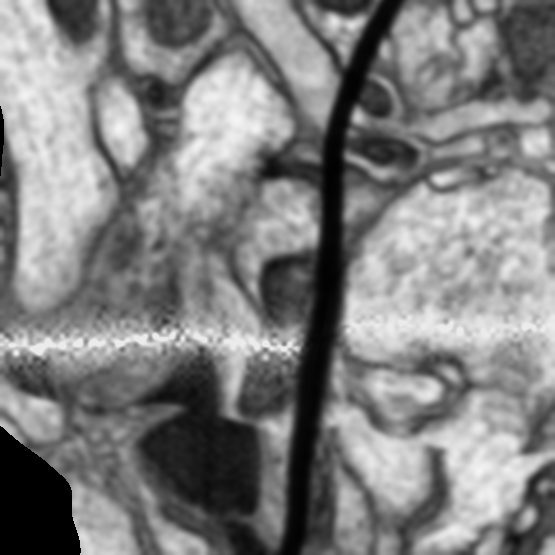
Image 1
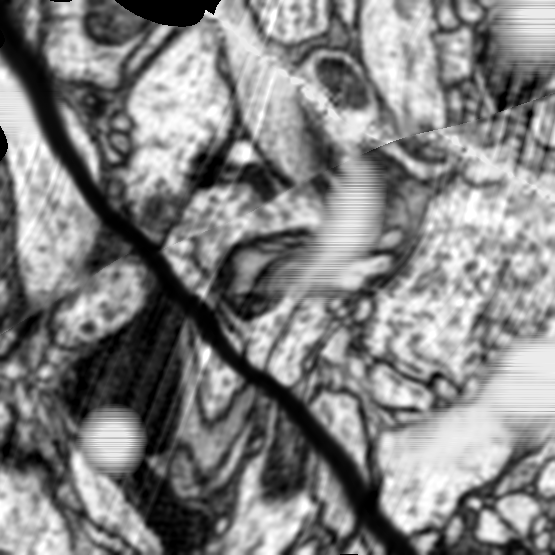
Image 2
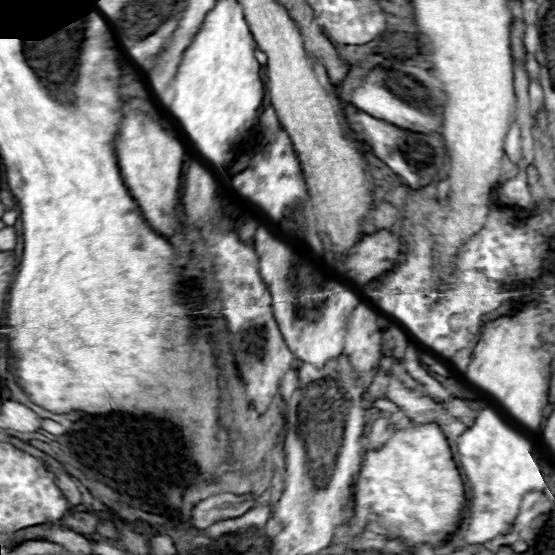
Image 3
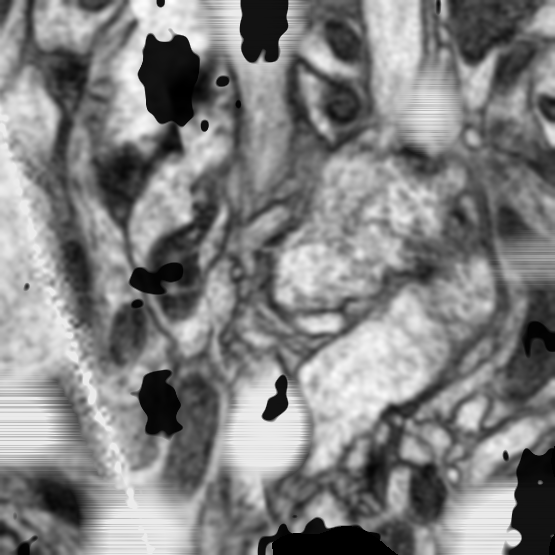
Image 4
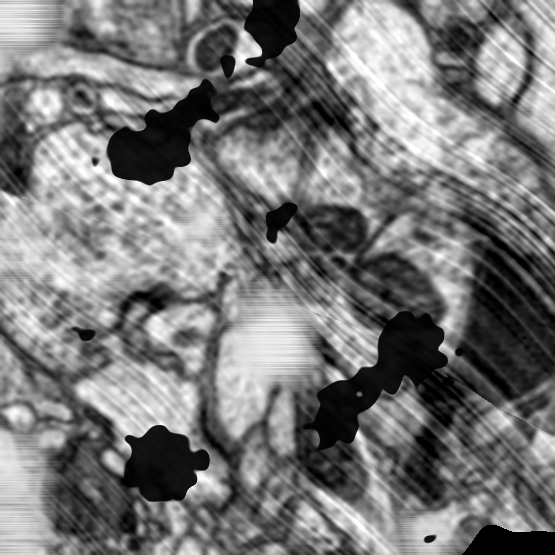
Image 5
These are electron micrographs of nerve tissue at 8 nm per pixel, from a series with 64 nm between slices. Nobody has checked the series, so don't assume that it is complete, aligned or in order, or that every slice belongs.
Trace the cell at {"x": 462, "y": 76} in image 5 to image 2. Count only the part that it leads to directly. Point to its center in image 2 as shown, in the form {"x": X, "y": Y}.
{"x": 122, "y": 144}

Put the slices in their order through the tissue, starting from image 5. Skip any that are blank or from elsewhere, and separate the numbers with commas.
5, 1, 2, 4, 3

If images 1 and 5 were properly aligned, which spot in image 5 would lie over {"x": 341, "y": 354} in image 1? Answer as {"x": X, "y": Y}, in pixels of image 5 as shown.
{"x": 224, "y": 290}

